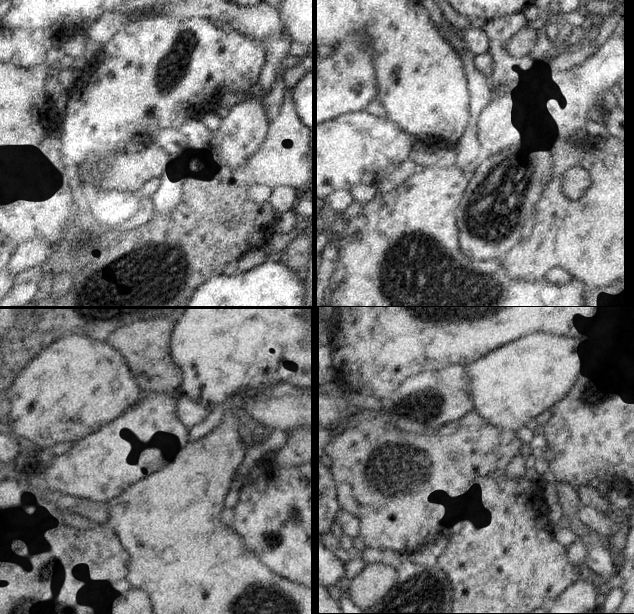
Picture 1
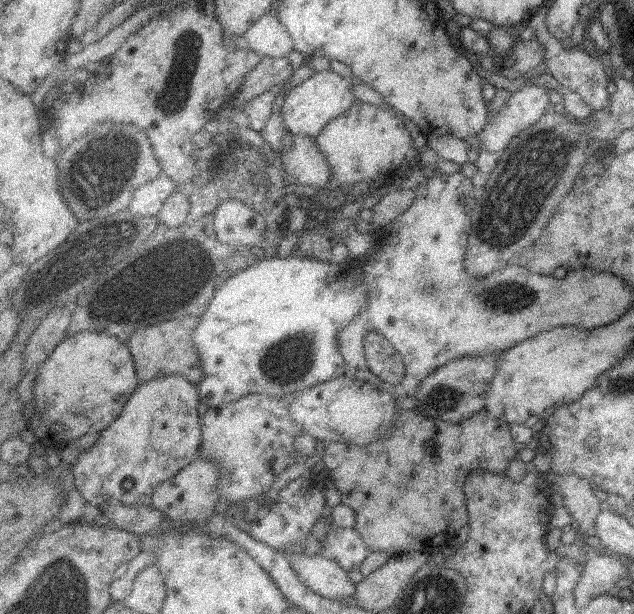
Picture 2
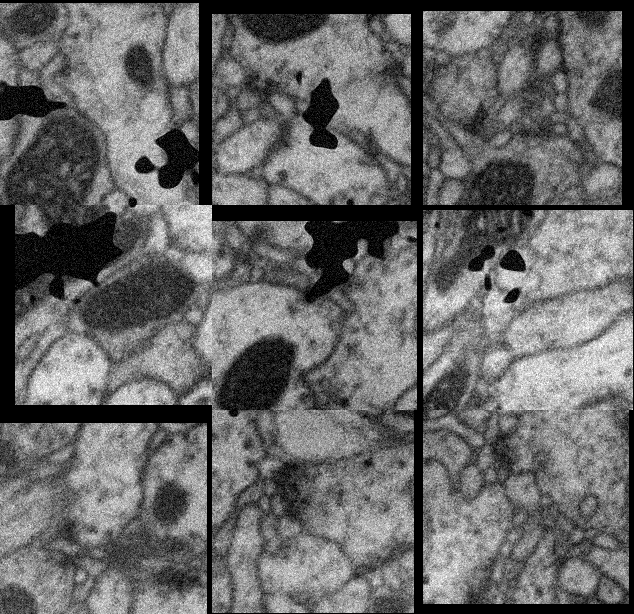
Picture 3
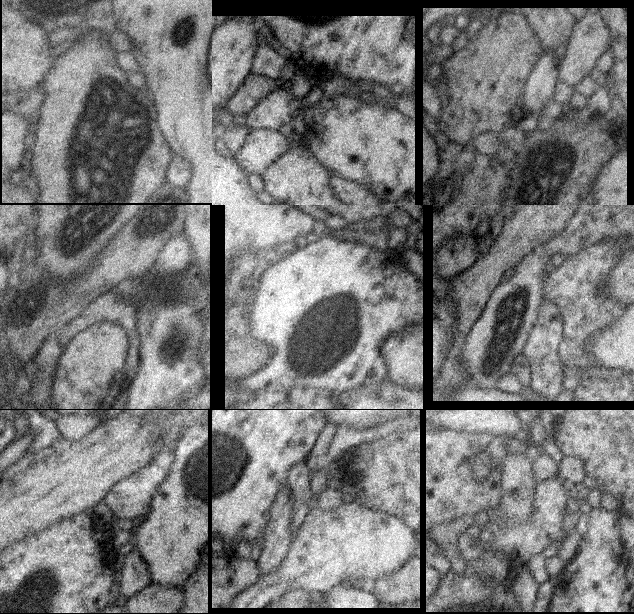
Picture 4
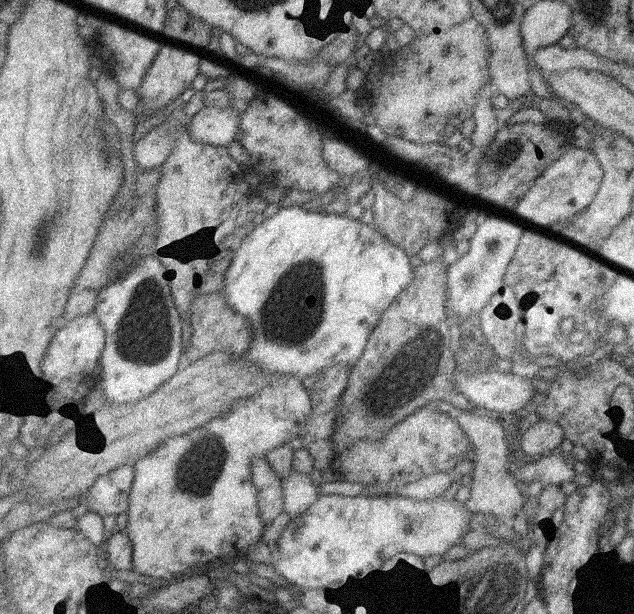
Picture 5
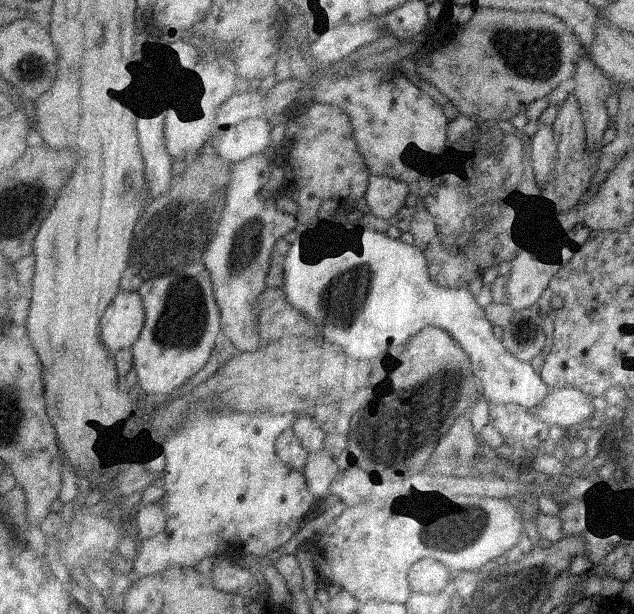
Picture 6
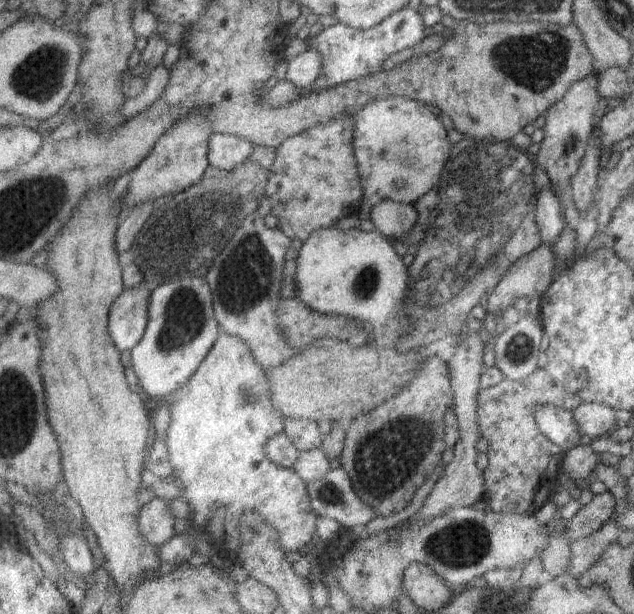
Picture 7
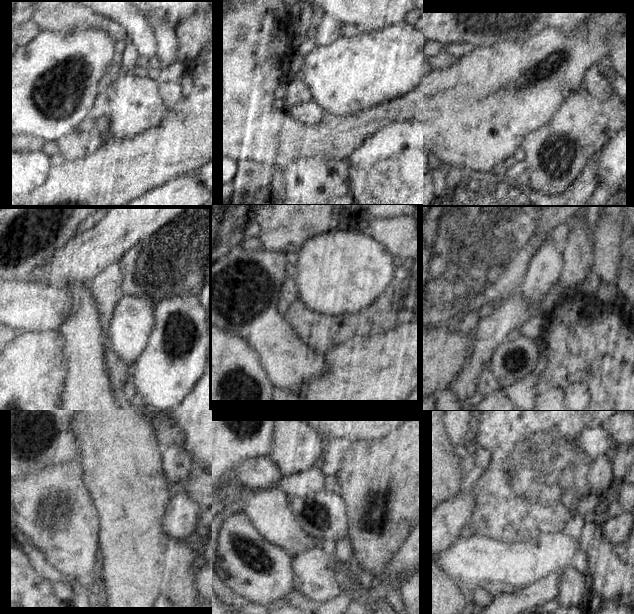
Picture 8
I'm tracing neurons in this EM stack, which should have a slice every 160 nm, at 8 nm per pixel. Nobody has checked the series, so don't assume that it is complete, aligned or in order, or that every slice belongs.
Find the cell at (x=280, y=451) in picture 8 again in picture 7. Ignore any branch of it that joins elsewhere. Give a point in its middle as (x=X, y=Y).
(x=305, y=434)

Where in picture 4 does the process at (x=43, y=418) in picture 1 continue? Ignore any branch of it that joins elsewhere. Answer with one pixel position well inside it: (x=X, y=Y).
(x=90, y=374)

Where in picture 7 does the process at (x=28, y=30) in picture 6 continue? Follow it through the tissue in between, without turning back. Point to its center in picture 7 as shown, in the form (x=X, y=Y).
(x=31, y=69)

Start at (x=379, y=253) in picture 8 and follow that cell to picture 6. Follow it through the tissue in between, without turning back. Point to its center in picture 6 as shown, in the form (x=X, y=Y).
(x=369, y=293)

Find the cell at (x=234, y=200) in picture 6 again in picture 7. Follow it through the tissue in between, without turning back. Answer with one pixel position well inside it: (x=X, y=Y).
(x=246, y=282)

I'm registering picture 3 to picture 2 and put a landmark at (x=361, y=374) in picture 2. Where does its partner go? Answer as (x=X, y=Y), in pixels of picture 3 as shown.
(x=315, y=409)

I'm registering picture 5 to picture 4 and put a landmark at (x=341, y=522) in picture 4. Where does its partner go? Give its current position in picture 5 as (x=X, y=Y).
(x=324, y=516)

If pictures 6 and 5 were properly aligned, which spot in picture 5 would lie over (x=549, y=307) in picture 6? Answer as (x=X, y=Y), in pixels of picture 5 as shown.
(x=516, y=285)

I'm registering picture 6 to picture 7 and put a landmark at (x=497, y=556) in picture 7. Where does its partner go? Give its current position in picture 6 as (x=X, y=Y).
(x=502, y=543)

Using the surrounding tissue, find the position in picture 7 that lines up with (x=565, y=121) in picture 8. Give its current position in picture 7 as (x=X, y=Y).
(x=576, y=95)

